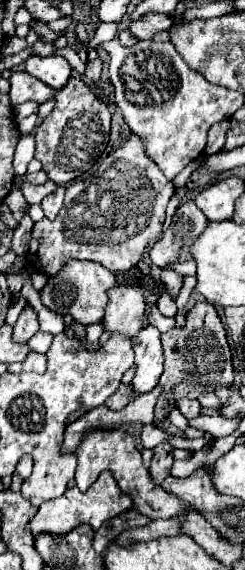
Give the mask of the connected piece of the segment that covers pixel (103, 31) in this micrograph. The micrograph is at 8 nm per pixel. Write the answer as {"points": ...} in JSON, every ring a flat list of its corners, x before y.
{"points":[[101,23,96,30,95,36,89,41,88,51,95,49,98,44,112,40,117,34,118,23]]}

